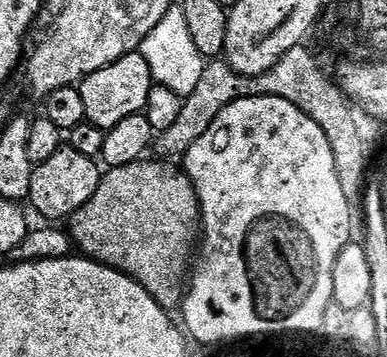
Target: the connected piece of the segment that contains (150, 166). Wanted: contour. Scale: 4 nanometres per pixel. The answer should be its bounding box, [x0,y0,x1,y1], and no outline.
[68,161,202,313]

